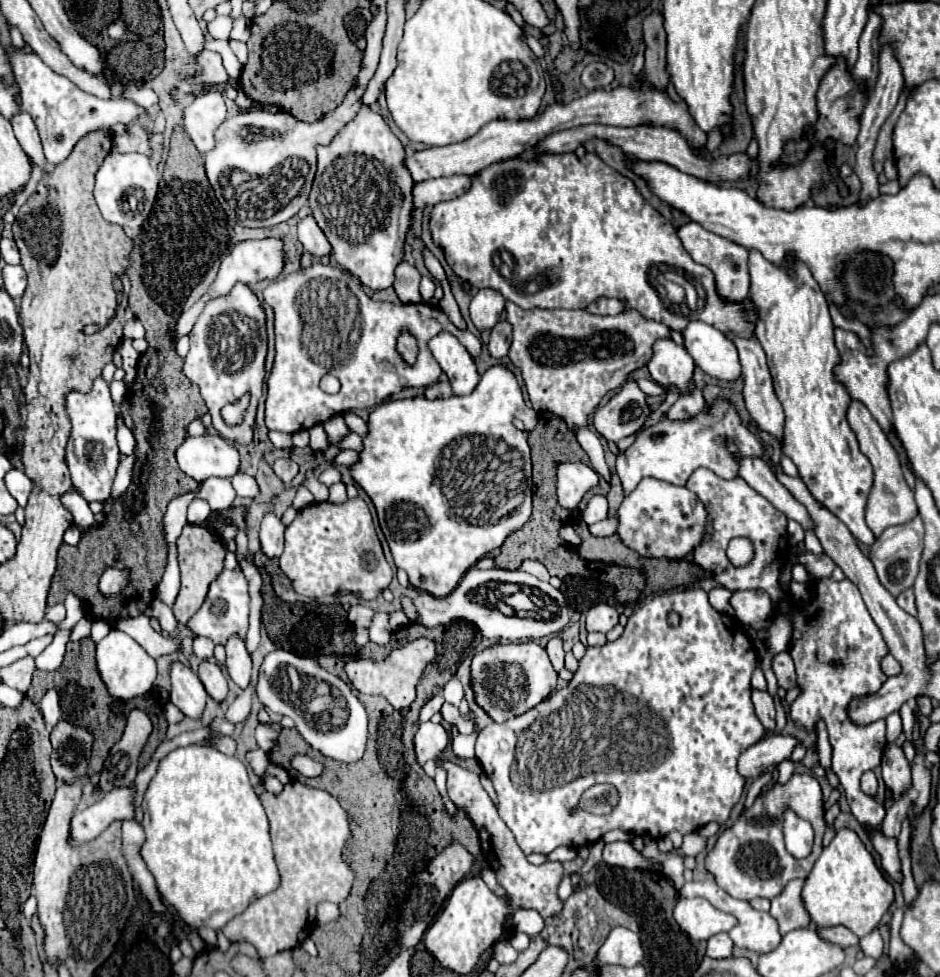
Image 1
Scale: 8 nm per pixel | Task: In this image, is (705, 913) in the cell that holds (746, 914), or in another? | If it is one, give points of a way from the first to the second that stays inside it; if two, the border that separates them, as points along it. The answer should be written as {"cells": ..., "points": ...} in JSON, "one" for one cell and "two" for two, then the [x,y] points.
{"cells":"two","points":[[679,897],[703,897],[717,910],[722,910],[727,912],[727,914],[735,916],[738,924],[729,933]]}

